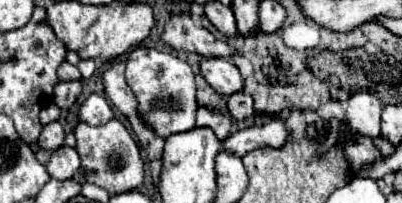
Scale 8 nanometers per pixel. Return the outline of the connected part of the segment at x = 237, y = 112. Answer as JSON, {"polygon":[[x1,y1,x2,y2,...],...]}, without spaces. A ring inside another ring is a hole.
{"polygon":[[234,93,226,99,226,105,228,105,228,111,232,115,232,119,236,121,244,121,248,119,250,115,254,115,254,107,252,107,252,99,244,93]]}

